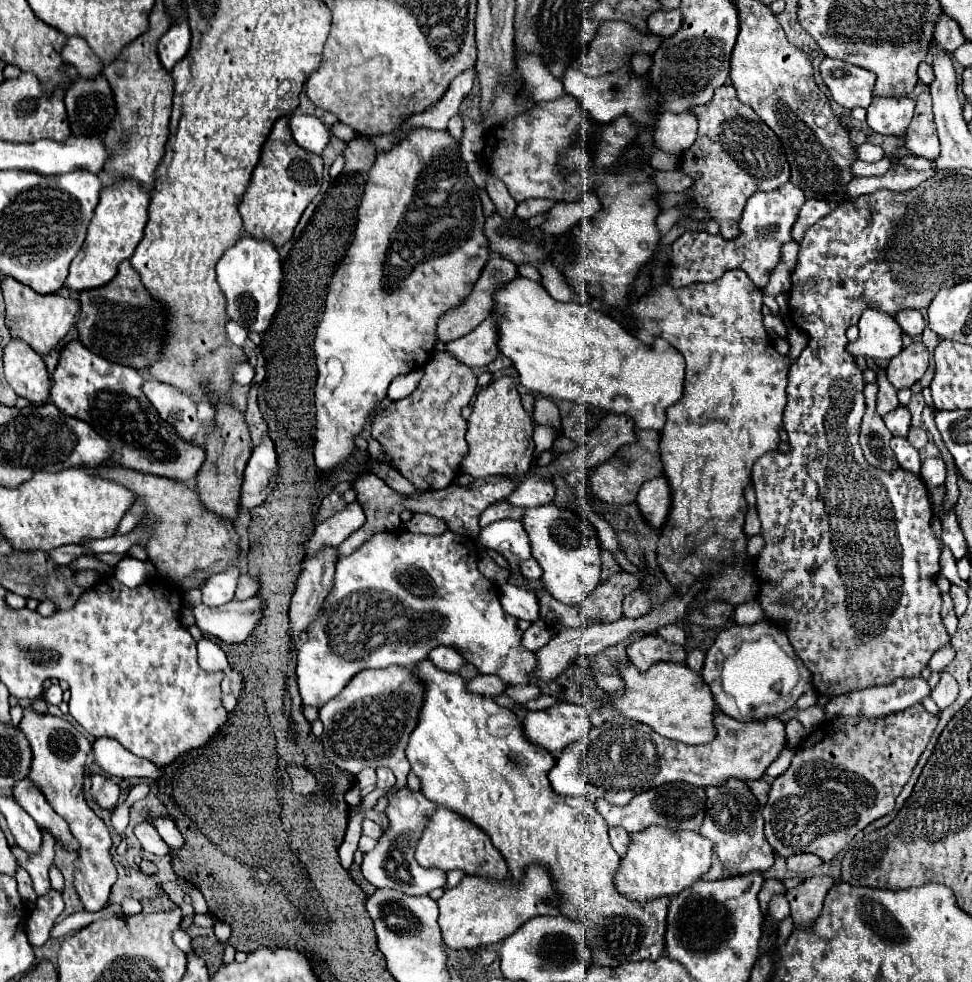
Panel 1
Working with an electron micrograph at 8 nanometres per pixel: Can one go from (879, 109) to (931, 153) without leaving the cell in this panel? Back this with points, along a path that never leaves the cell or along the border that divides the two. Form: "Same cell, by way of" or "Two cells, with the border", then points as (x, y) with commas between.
Two cells, with the border (904, 138), (906, 132), (908, 131), (909, 125), (911, 124), (911, 121), (914, 117), (916, 101)

